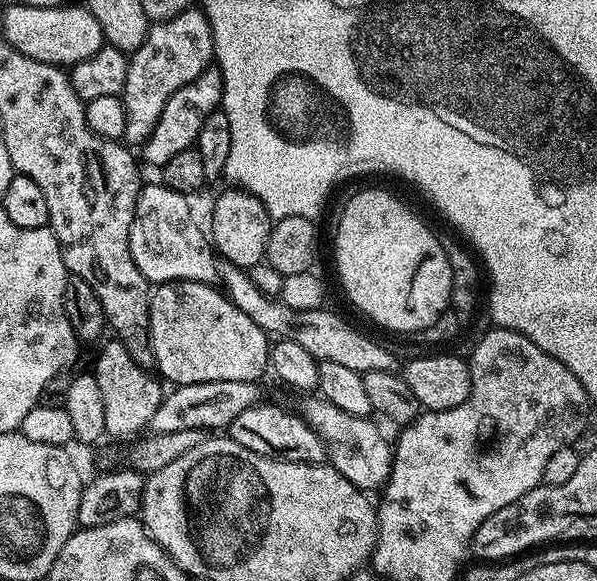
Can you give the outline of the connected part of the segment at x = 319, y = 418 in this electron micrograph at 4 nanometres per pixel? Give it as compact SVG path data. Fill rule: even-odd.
M314 396L306 406L304 417L317 434L318 439L326 446L326 457L329 465L334 466L352 485L363 492L377 491L385 487L390 478L390 466L394 462L394 452L391 443L385 442L378 435L378 426L370 422L369 417L352 416L336 408L321 396Z

